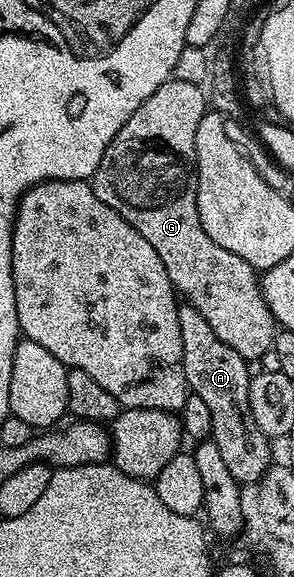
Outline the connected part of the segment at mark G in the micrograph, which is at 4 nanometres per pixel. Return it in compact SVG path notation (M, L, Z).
M174 78L166 80L160 88L153 90L153 94L149 94L149 98L145 98L145 102L141 102L141 106L137 106L133 118L129 118L129 122L125 122L125 126L121 126L121 130L117 130L113 142L109 142L109 146L105 150L105 158L101 158L101 166L97 166L89 183L95 189L97 198L101 198L101 202L105 202L105 206L117 210L117 214L121 214L121 218L125 218L125 222L129 222L129 226L133 226L133 230L137 230L137 234L141 234L141 238L145 238L145 242L149 242L149 246L153 246L153 250L157 250L157 254L161 254L161 262L165 262L165 266L171 270L171 281L176 293L194 304L198 312L205 314L205 322L209 322L209 326L213 326L213 334L217 334L217 338L221 338L221 342L225 342L225 346L233 346L233 350L237 350L237 354L241 354L244 360L254 362L254 360L261 359L266 352L268 355L272 351L277 325L263 297L261 276L257 269L249 266L249 262L245 262L245 258L237 258L237 254L225 250L225 246L217 246L217 242L213 242L213 238L209 238L209 234L205 234L205 226L201 226L201 214L197 210L195 143L197 142L197 126L208 110L209 100L200 85L193 82L181 82Z

